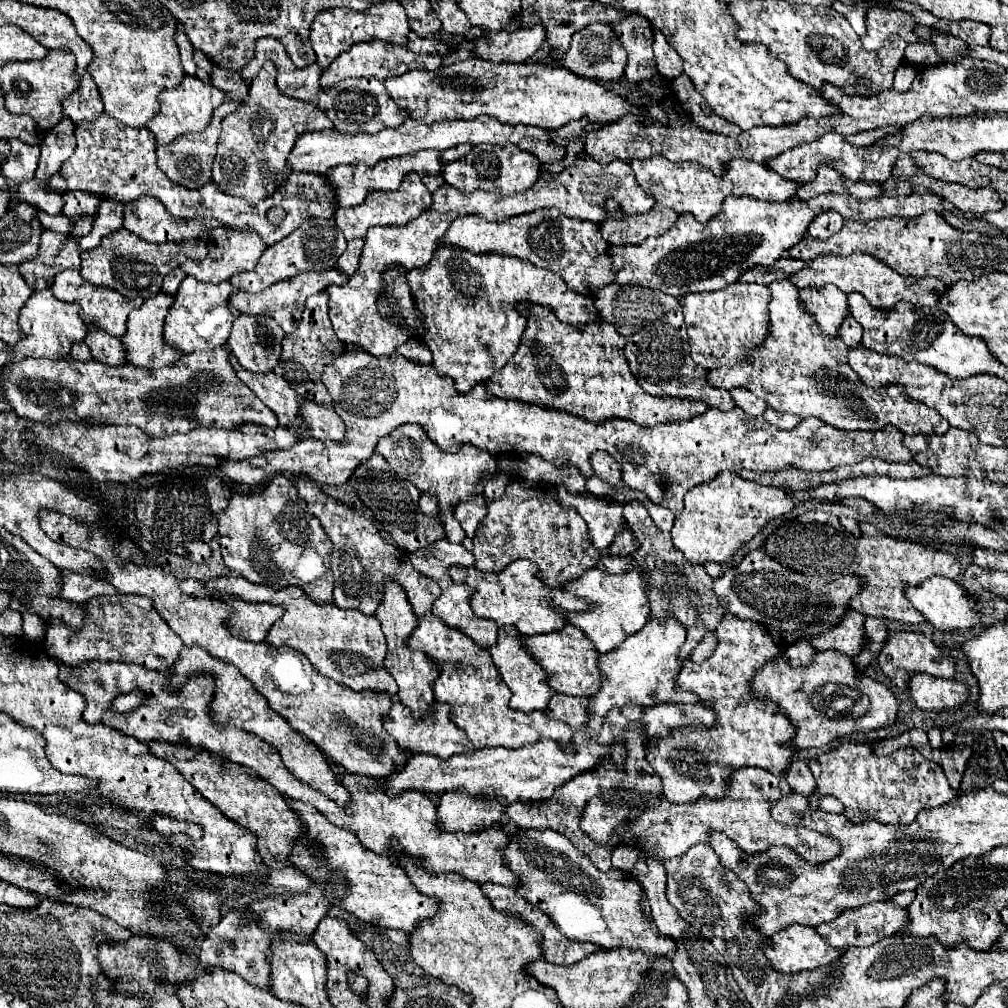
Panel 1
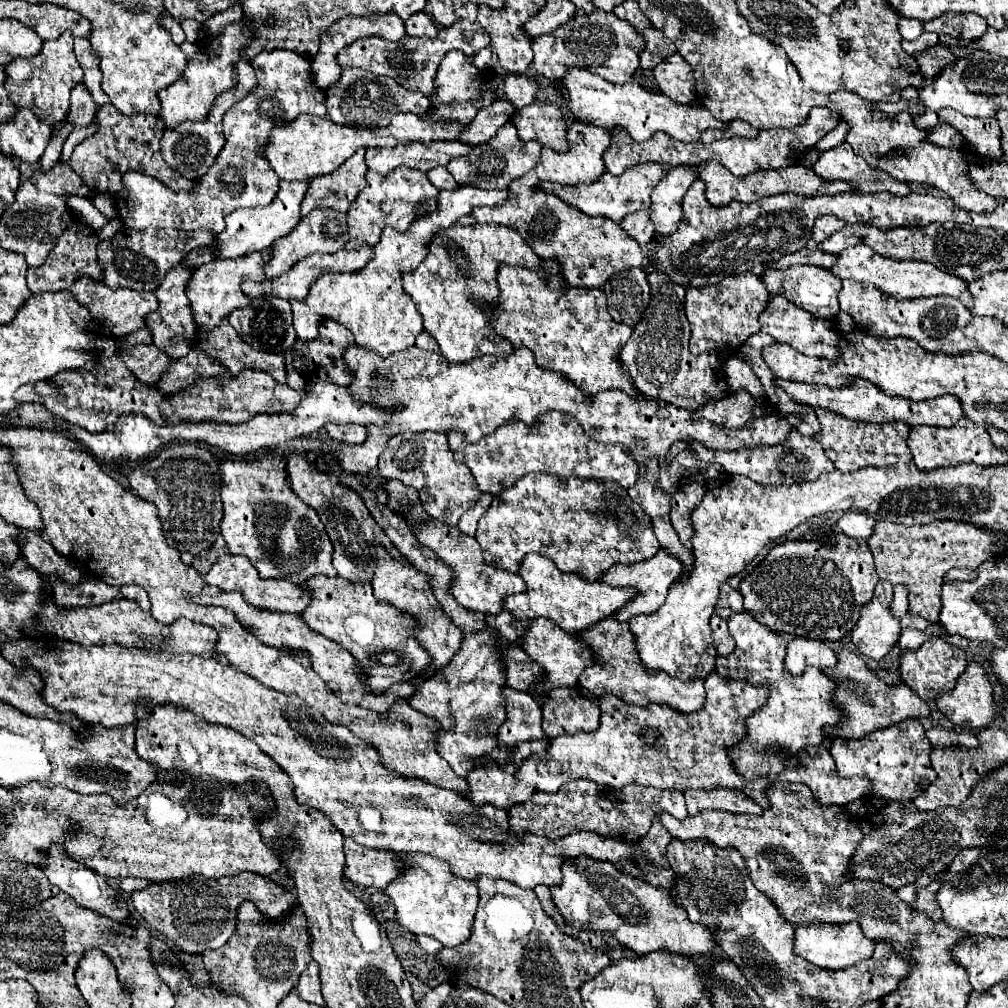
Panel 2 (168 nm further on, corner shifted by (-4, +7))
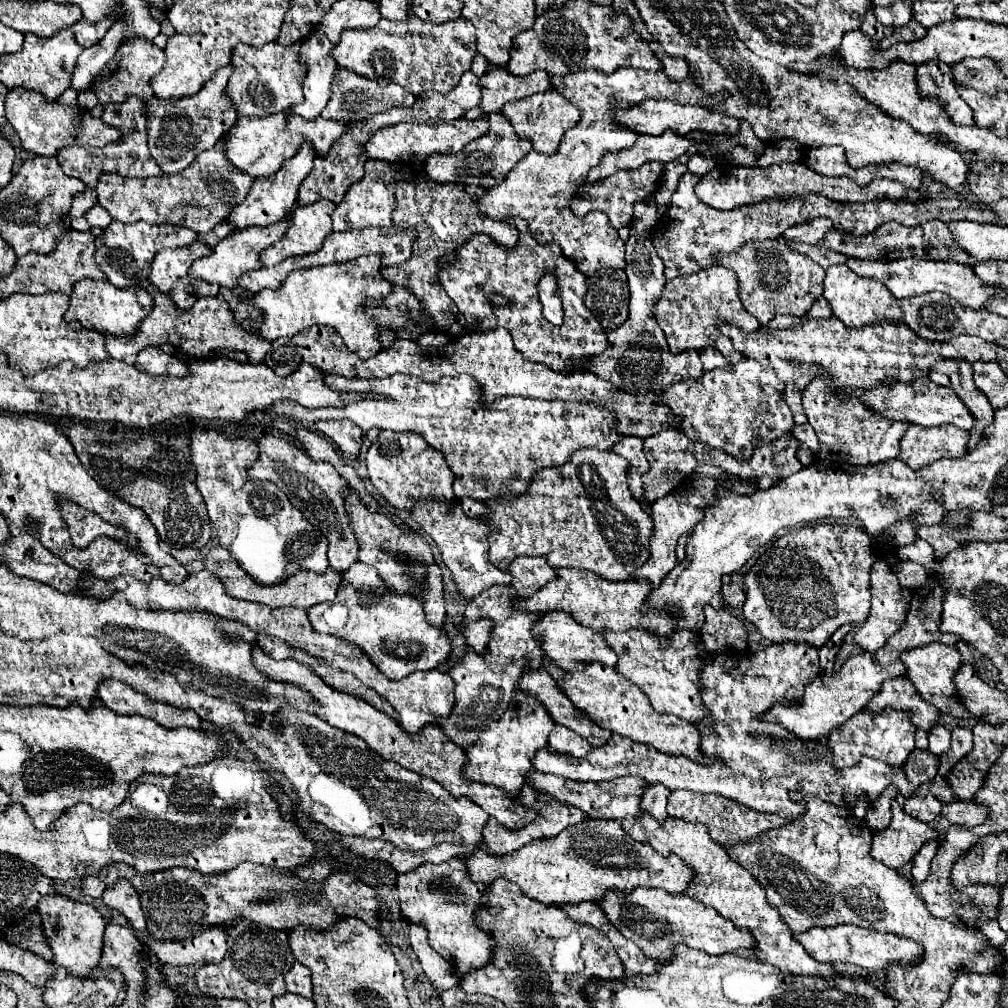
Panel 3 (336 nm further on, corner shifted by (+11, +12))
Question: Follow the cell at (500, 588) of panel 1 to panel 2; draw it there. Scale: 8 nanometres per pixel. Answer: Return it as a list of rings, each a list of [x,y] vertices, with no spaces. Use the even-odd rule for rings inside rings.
[[[528,554],[520,566],[518,576],[524,578],[528,592],[506,596],[504,608],[522,622],[544,616],[548,620],[554,620],[566,632],[588,630],[600,620],[612,616],[618,608],[622,608],[626,602],[630,602],[630,598],[636,596],[634,588],[614,588],[604,582],[588,582],[578,574],[564,574],[550,558],[544,558],[540,554]]]

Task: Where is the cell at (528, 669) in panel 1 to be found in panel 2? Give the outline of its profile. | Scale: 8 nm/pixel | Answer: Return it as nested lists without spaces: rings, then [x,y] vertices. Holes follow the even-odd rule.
[[[536,618],[536,620],[528,622],[526,634],[524,634],[520,646],[524,648],[524,652],[528,652],[528,656],[532,660],[540,662],[542,668],[546,670],[546,682],[542,682],[534,690],[534,694],[548,692],[558,686],[576,686],[582,670],[592,666],[598,660],[598,654],[594,654],[594,650],[584,640],[580,640],[578,634],[564,632],[564,630],[560,630],[560,626],[556,626],[552,620],[546,620],[546,618]]]

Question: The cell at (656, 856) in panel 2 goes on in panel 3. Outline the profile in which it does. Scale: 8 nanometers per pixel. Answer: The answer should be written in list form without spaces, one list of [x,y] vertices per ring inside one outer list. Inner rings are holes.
[[[651,785],[641,799],[641,809],[643,813],[649,813],[651,817],[655,817],[657,821],[665,821],[667,819],[667,797],[669,797],[669,789],[665,789],[665,785]]]

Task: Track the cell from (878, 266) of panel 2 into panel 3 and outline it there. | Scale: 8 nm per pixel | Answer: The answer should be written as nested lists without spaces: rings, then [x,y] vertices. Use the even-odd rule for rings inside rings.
[[[847,257],[847,267],[861,277],[871,277],[881,281],[897,299],[941,291],[945,295],[955,297],[965,307],[981,309],[989,297],[993,295],[1005,297],[1005,293],[1001,293],[999,289],[989,289],[987,285],[981,285],[981,281],[977,281],[977,277],[973,275],[971,265],[961,265],[957,261],[929,261],[929,259],[917,259],[917,257],[893,259],[893,261],[867,261],[857,257]]]

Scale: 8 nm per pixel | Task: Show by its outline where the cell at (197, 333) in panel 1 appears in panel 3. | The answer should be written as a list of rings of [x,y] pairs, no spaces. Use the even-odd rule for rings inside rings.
[[[289,213],[273,223],[273,225],[267,225],[267,227],[253,227],[253,229],[243,229],[243,233],[231,233],[229,237],[225,237],[223,241],[219,241],[213,249],[213,253],[209,257],[203,257],[203,259],[197,259],[191,269],[189,269],[189,275],[191,277],[197,277],[197,279],[203,279],[207,283],[215,283],[215,285],[221,285],[221,287],[227,287],[227,289],[235,289],[237,287],[237,277],[241,277],[243,273],[247,271],[253,271],[253,269],[259,269],[261,263],[259,263],[259,253],[267,247],[271,247],[273,243],[277,243],[285,229],[287,229],[287,219],[289,219]]]

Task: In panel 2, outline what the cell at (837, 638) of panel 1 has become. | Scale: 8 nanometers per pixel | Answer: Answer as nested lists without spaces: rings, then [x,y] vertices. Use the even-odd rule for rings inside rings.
[[[878,582],[874,590],[874,600],[862,608],[862,618],[850,632],[852,644],[860,654],[882,660],[900,638],[900,620],[890,612],[892,584]]]

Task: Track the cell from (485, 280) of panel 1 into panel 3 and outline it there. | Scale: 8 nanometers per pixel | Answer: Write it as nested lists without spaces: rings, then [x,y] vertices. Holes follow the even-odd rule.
[[[417,177],[413,181],[399,181],[395,189],[395,211],[393,211],[393,225],[397,229],[413,229],[417,233],[413,241],[413,255],[409,261],[397,265],[397,267],[383,267],[381,275],[391,285],[405,287],[411,291],[423,313],[433,319],[433,325],[449,335],[451,339],[459,339],[469,331],[467,321],[461,317],[461,311],[453,305],[451,297],[441,289],[441,283],[437,281],[437,261],[453,251],[457,251],[461,245],[465,245],[475,233],[489,235],[497,245],[503,245],[505,249],[515,247],[515,239],[519,239],[519,231],[515,225],[507,221],[493,221],[481,215],[475,205],[475,195],[467,195],[463,191],[461,183],[445,183],[439,185],[435,181]]]

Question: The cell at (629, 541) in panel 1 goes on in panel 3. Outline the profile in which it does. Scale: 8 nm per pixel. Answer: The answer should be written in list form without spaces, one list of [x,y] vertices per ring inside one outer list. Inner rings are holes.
[[[579,449],[571,461],[551,473],[535,473],[521,497],[501,495],[485,501],[489,513],[479,519],[489,527],[493,565],[507,569],[513,559],[529,555],[545,557],[551,567],[587,569],[607,581],[631,579],[633,571],[649,557],[653,519],[633,501],[625,485],[627,465],[613,451]]]

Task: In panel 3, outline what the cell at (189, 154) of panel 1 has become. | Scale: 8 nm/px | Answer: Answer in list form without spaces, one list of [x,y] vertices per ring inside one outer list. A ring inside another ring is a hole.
[[[231,65],[217,69],[217,73],[213,73],[197,95],[181,101],[157,101],[157,97],[147,101],[147,143],[151,157],[163,169],[163,173],[181,173],[187,169],[199,153],[213,149],[217,139],[237,121],[233,103],[229,97],[225,97],[225,85],[231,73]],[[217,93],[223,93],[223,97],[217,97]]]

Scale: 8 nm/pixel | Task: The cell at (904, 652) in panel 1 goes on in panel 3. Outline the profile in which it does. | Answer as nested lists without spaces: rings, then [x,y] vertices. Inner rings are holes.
[[[929,643],[925,647],[915,647],[909,649],[905,653],[901,653],[901,661],[905,665],[905,677],[915,685],[917,693],[921,693],[921,697],[925,701],[929,701],[931,705],[935,705],[939,711],[953,715],[953,717],[969,717],[969,713],[965,713],[965,709],[961,709],[961,703],[957,701],[957,693],[953,689],[953,675],[961,665],[961,655],[955,647],[949,645],[941,645],[941,643]]]

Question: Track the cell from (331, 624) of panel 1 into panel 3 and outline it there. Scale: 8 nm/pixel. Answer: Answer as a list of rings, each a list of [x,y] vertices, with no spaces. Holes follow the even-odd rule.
[[[355,563],[343,571],[335,601],[317,603],[309,607],[307,613],[317,633],[327,633],[357,645],[389,681],[403,679],[419,669],[435,669],[447,661],[451,651],[449,637],[425,621],[421,603],[415,597],[409,597],[409,593],[403,597],[389,593],[389,587],[377,577],[375,569],[369,569],[369,565]]]

